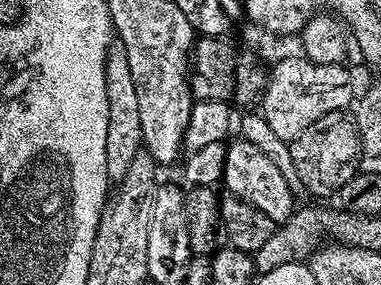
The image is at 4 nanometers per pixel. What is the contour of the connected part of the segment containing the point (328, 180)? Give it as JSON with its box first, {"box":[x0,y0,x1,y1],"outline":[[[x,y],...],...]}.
{"box":[290,111,360,196],"outline":[[[344,111],[326,113],[326,117],[318,117],[314,125],[302,129],[302,133],[297,139],[291,140],[290,157],[294,157],[294,169],[298,169],[300,187],[308,190],[312,195],[332,195],[335,196],[358,174],[360,166],[360,134],[356,128],[356,120],[351,114]]]}

